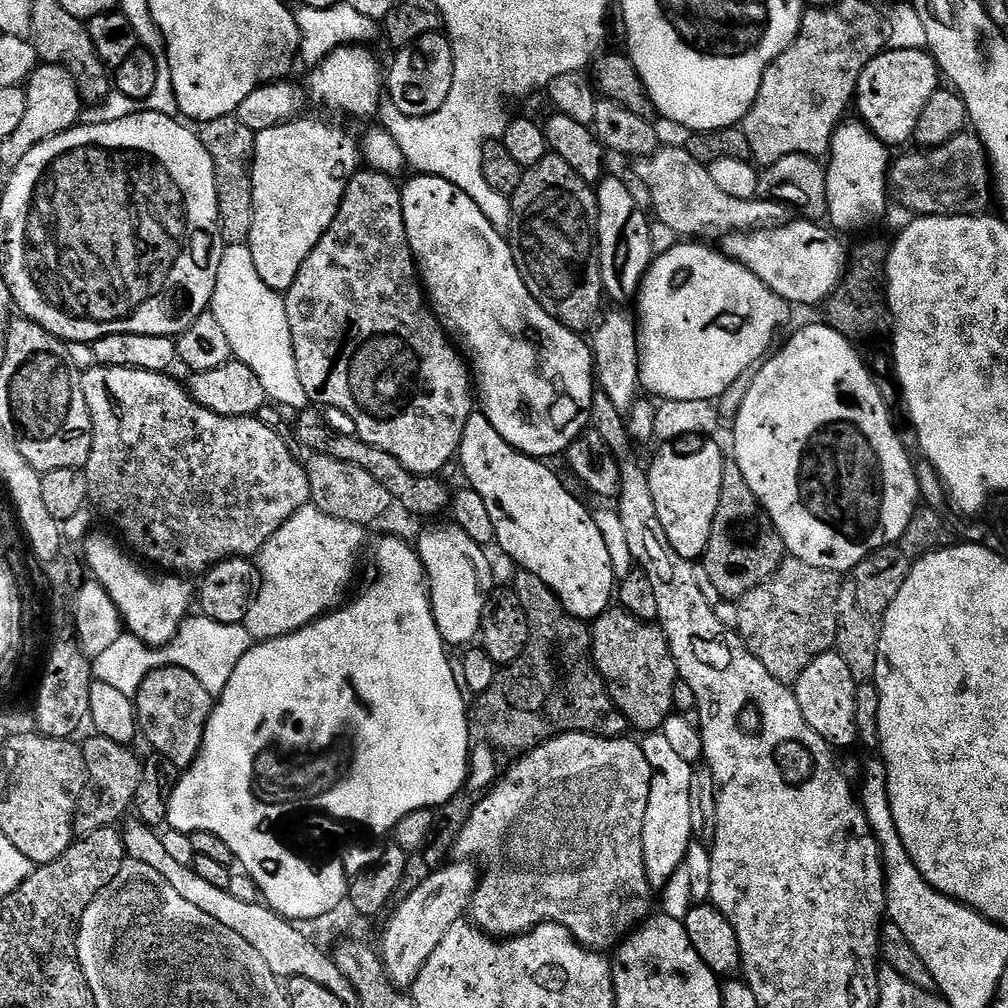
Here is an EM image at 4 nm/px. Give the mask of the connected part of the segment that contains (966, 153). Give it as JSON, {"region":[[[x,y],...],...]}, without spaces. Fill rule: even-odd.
{"region":[[[975,131],[951,136],[945,144],[908,152],[891,161],[890,192],[917,217],[983,216],[994,204],[994,177],[988,151]]]}

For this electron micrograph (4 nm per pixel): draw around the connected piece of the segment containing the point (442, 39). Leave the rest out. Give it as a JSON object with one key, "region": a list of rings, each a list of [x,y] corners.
{"region":[[[431,32],[395,53],[396,61],[386,72],[386,96],[404,118],[419,118],[437,112],[450,98],[454,82],[454,54],[447,35]]]}

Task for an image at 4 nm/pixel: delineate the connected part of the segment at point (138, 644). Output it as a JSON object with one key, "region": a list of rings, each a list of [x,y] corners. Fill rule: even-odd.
{"region":[[[203,614],[189,615],[172,639],[172,643],[163,648],[149,648],[148,645],[136,639],[131,634],[125,634],[109,646],[102,654],[92,660],[92,674],[96,680],[106,682],[122,694],[135,697],[142,686],[144,677],[154,668],[167,668],[173,664],[179,668],[190,670],[198,682],[213,698],[218,698],[226,690],[226,682],[230,682],[230,674],[234,674],[234,666],[242,662],[245,654],[252,649],[253,638],[243,624],[223,624],[214,622],[209,616]]]}

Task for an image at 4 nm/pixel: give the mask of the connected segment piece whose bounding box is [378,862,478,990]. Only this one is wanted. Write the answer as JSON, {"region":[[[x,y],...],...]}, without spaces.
{"region":[[[450,862],[437,868],[430,878],[426,878],[426,882],[422,882],[422,886],[407,893],[403,897],[404,901],[401,899],[395,905],[396,913],[389,918],[384,928],[384,937],[378,943],[378,951],[389,980],[401,990],[411,989],[422,966],[426,966],[426,958],[430,958],[430,954],[438,950],[438,942],[446,938],[446,930],[461,923],[463,916],[460,915],[463,912],[465,915],[471,905],[478,883],[477,869],[468,862],[455,863]]]}

